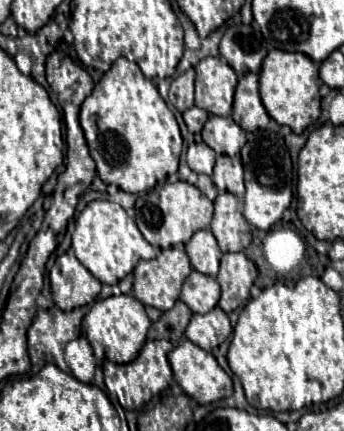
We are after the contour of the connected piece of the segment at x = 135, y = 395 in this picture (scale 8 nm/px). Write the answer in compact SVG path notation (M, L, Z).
M147 340L145 346L139 350L137 358L129 364L113 364L108 360L103 362L104 383L107 391L115 391L120 405L125 410L137 411L141 409L155 394L163 392L171 380L173 372L167 362L167 354L173 350L173 344L169 340Z

